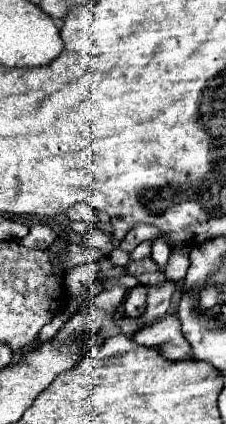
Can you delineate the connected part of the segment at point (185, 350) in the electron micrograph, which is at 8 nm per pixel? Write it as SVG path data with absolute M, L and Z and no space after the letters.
M167 314L165 318L153 322L151 326L141 328L133 338L143 346L161 348L167 360L191 358L191 344L185 340L181 332L181 322L175 314Z

